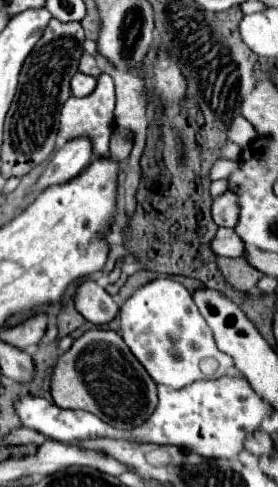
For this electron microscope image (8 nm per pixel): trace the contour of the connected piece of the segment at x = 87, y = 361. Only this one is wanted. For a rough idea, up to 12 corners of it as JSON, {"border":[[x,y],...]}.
{"border":[[89,329],[53,367],[57,407],[125,431],[157,385],[117,331]]}

